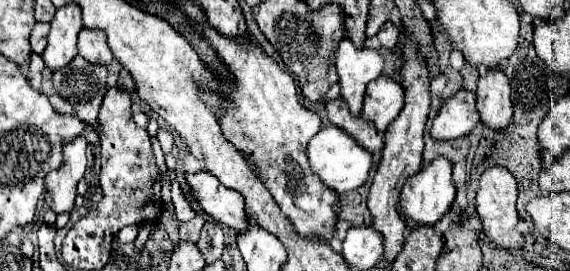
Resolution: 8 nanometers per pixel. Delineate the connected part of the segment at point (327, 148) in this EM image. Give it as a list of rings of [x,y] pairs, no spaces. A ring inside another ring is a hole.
[[[330,125],[318,131],[310,139],[306,153],[312,173],[320,179],[320,183],[324,183],[328,189],[336,191],[338,195],[354,191],[362,183],[366,183],[368,173],[372,169],[372,155],[368,151],[362,151],[362,147],[358,147],[358,143],[350,139],[350,135],[344,135],[344,131],[338,131],[338,127],[330,127]]]

